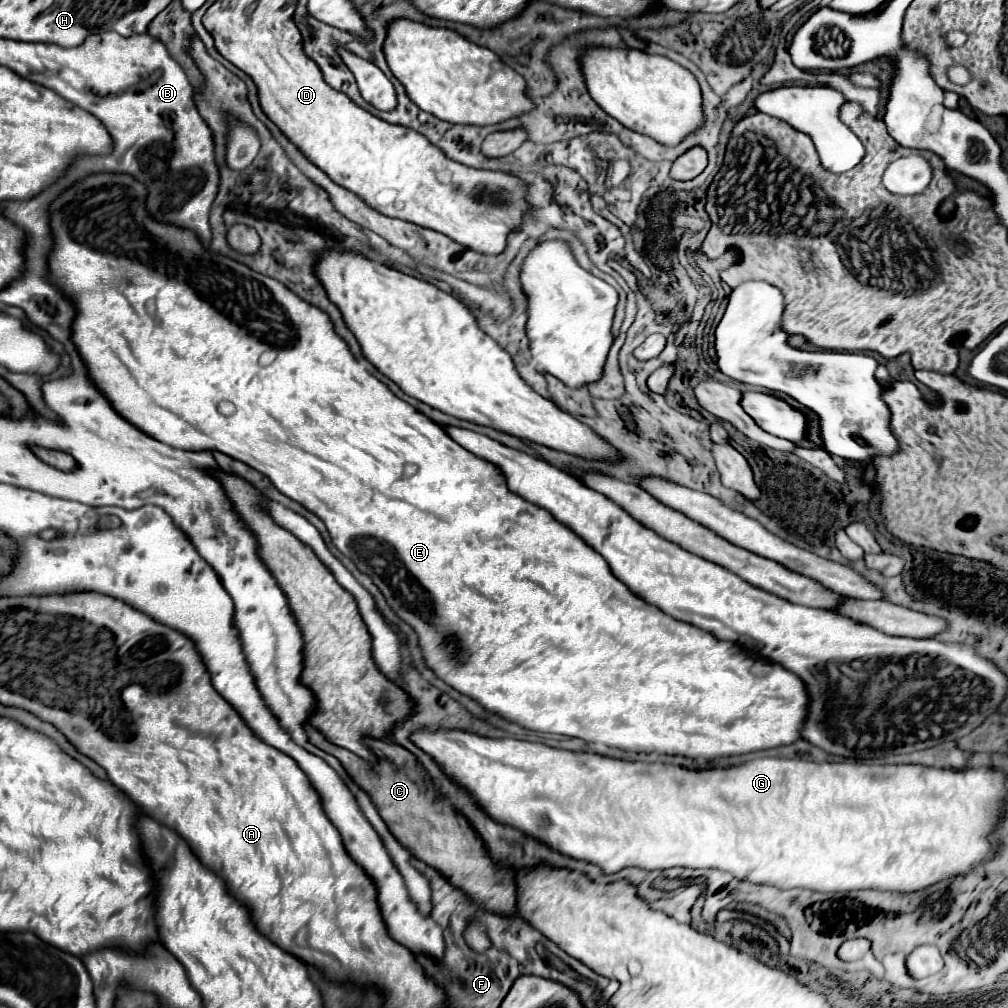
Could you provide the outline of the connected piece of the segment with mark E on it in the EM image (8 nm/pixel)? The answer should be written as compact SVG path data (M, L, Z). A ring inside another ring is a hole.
M101 173L101 175L93 175L93 177L87 177L87 179L85 179L85 181L83 181L83 183L79 183L79 185L75 185L75 187L73 187L73 189L69 189L69 191L67 191L67 193L65 193L65 195L61 195L61 197L59 197L59 199L57 199L57 201L55 201L55 203L53 203L53 207L51 207L51 227L53 227L53 229L55 229L55 247L53 247L53 253L51 253L51 255L49 255L49 267L51 267L51 281L53 281L53 283L59 283L59 287L65 287L65 291L67 291L67 295L69 295L69 297L71 297L71 299L73 299L73 301L75 301L75 307L77 307L77 317L75 317L75 321L73 321L73 343L75 343L75 347L77 347L77 351L79 351L79 355L81 355L81 357L83 357L83 361L85 361L85 365L87 365L87 367L89 367L89 371L91 371L91 379L95 379L95 383L99 383L99 387L103 387L103 391L107 391L107 399L111 399L111 401L113 401L113 403L115 403L115 409L117 409L117 411L119 411L119 413L121 413L121 415L127 415L127 421L131 421L131 423L135 423L135 425L137 425L137 427L141 427L141 429L143 429L143 431L147 431L147 433L149 433L149 435L151 435L151 437L155 437L155 439L159 439L159 441L163 441L163 443L167 443L167 445L173 445L173 447L179 447L179 449L189 449L189 451L191 451L191 449L193 449L193 451L221 451L221 453L225 453L225 455L229 455L229 457L233 457L233 459L237 459L237 461L243 461L243 463L247 463L247 465L249 465L249 467L253 467L253 469L257 469L257 471L259 471L259 473L263 473L263 475L265 475L265 477L269 477L269 481L271 481L271 483L273 483L273 485L275 485L275 487L277 487L277 489L279 489L279 491L281 491L281 493L283 493L283 495L287 495L287 497L291 497L291 499L293 499L293 501L297 501L297 503L301 503L301 505L303 505L303 507L307 507L307 509L309 509L309 511L311 511L311 513L315 513L315 515L317 515L317 517L319 517L319 519L321 519L321 521L323 521L323 523L325 523L325 525L327 525L327 531L329 531L329 535L331 535L331 539L333 539L333 545L335 545L335 547L337 547L337 549L339 549L339 551L341 551L341 553L343 553L343 555L345 555L345 557L349 557L349 559L351 559L351 561L353 561L353 563L355 563L355 565L357 565L357 567L359 567L359 571L363 571L363 573L365 573L365 575L369 575L369 577L371 577L371 581L373 581L373 583L375 583L375 585L377 585L377 587L379 587L379 591L381 591L381 593L383 593L383 595L385 595L385 599L387 599L387 603L389 603L389 607L391 607L391 609L393 609L393 611L395 611L395 615L397 615L397 617L399 617L399 619L403 619L403 621L405 621L405 623L407 623L407 625L411 625L411 627L413 627L413 631L415 631L415 633L417 633L417 639L419 639L419 649L421 649L421 653L423 653L423 659L425 659L425 665L427 665L427 667L429 667L429 669L431 669L431 671L433 671L433 673L435 673L435 675L437 675L437 677L439 677L439 679L441 679L441 681L443 681L443 683L447 683L447 685L451 685L451 687L453 687L453 689L455 689L455 691L459 691L459 693L463 693L463 695L467 695L467 697L471 697L471 699L473 699L473 701L477 701L477 703L479 703L479 705L481 705L481 707L483 707L483 709L485 709L485 711L489 711L489 713L495 713L495 715L499 715L499 717L503 717L503 719L505 719L505 721L509 721L509 723L515 723L515 725L521 725L521 727L525 727L525 729L531 729L531 731L537 731L537 733L553 733L553 735L567 735L567 737L577 737L577 739L581 739L581 741L585 741L585 743L589 743L589 745L607 745L607 747L613 747L613 749L619 749L619 751L627 751L627 753L655 753L655 755L681 755L681 757L689 757L689 759L705 759L705 761L711 761L711 759L717 759L717 757L731 757L731 755L745 755L745 753L751 753L751 751L763 751L763 749L775 749L775 747L781 747L781 745L793 745L793 743L795 743L795 741L797 741L797 739L799 739L799 737L801 737L801 727L803 727L803 721L805 721L805 713L807 713L807 701L809 701L809 699L807 699L807 691L805 691L805 685L803 685L803 681L801 681L801 679L799 679L799 677L797 677L797 675L795 675L795 673L791 673L791 671L787 671L787 669L783 669L783 667L779 667L779 665L775 665L775 667L773 667L773 669L771 669L771 671L769 671L769 673L765 673L765 675L755 675L755 673L753 673L753 671L751 671L751 657L747 657L747 655L745 655L745 653L733 653L733 647L735 647L735 645L733 645L733 643L727 643L727 641L719 641L719 639L717 639L717 637L715 637L715 635L713 635L713 633L707 633L707 631L703 631L703 629L699 629L699 627L695 627L695 625L691 625L691 623L683 623L683 621L677 621L677 619L673 619L673 617L671 617L671 615L667 615L667 613L663 613L663 611L659 611L659 607L653 607L653 605L649 605L649 603L647 603L647 601L643 601L643 599L641 599L641 597L639 597L639 595L635 595L635 593L633 593L633 591L631 591L631 589L629 589L629 587L627 587L627 585L625 585L625 583L621 583L621 581L619 581L619 579L617 579L617 577L615 577L615 575L613 575L613 573L611 573L611 569L609 569L609 563L607 563L607 561L605 561L605 559L603 559L603 557L601 557L601 555L599 555L599 553L597 553L597 551L595 551L595 549L591 549L591 547L589 547L589 545L587 545L587 543L585 543L585 541L583 541L583 539L581 539L581 537L579 537L579 535L577 535L577 533L575 533L575 531L571 531L571 529L569 529L569 527L567 527L567 525L563 525L563 523L559 523L559 521L557 521L557 519L555 519L555 517L553 517L553 515L551 515L551 513L549 513L549 511L547 511L547 509L543 509L543 507L537 507L537 505L533 505L533 503L529 503L529 501L525 501L525 499L523 499L523 497L519 497L519 495L517 495L517 493L513 493L513 491L511 491L511 489L509 489L509 487L507 487L507 481L505 481L505 477L503 477L503 473L501 473L501 469L499 469L499 467L495 467L495 465L493 465L493 463L487 463L487 461L485 461L485 459L479 459L479 457L475 457L475 455L473 455L473 453L469 453L469 451L467 451L467 449L465 449L465 447L461 447L461 445L459 445L459 443L455 443L455 441L453 441L453 439L451 439L451 437L449 437L449 435L447 435L447 433L445 433L445 429L443 429L443 427L439 427L439 425L435 425L435 423L433 423L433 421L429 421L429 419L427 419L427 417L425 417L425 415L423 415L423 413L419 413L419 411L417 411L417 409L415 409L415 407L413 407L413 405L409 405L409 403L405 403L405 401L403 401L403 399L399 399L399 397L395 397L395 395L393 395L393 393L391 393L391 389L389 389L389 387L387 387L387 385L385 385L385 383L381 383L381 381L379 381L379 379L375 379L375 377L373 377L373 375L371 375L371 373L369 373L369 371L365 371L365 369L363 369L363 367L361 367L361 365L359 365L359 363L357 363L357 361L355 361L355 357L353 357L353 355L351 355L351 351L349 351L349 347L347 347L347 343L343 343L343 339L339 339L339 337L337 337L337 335L335 335L335 331L333 331L333 323L331 323L331 319L329 319L329 317L327 317L327 313L323 313L323 311L319 311L319 309L317 309L317 307L311 307L311 305L309 305L309 303L305 303L305 301L303 301L303 299L299 299L299 297L297 297L297 295L295 295L295 293L291 293L291 291L289 291L289 289L287 289L287 287L285 287L285 285L281 285L281 283L279 283L279 281L277 281L277 279L271 279L271 277L265 277L265 275L259 275L259 273L255 273L255 271L251 271L251 269L249 269L249 267L245 267L245 265L241 265L241 263L237 263L237 261L233 261L233 259L229 259L229 257L221 257L221 255L211 255L211 251L209 251L209 249L201 249L201 247L199 247L199 243L195 243L195 239L191 239L191 235L183 235L183 231L175 231L175 227L167 227L167 225L161 225L161 223L155 223L155 219L151 219L151 217L149 217L149 215L147 215L147 213L145 213L145 193L147 193L147 187L143 187L143 183L139 183L139 181L135 181L135 179L131 179L131 177L129 177L129 175L111 175L111 173ZM227 302L231 302L231 313L230 313L230 311L227 311L227 313L221 313L221 312L222 312L222 311L223 311L223 310L224 310L224 307L227 307Z

